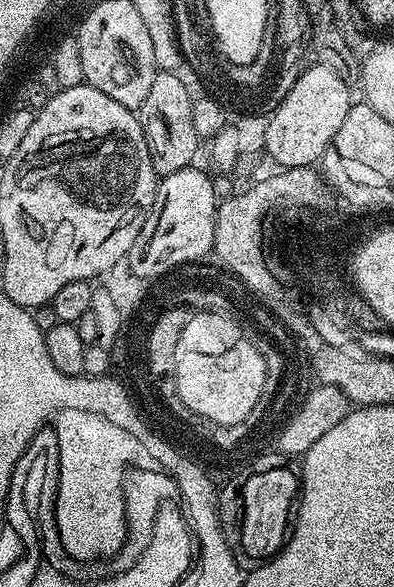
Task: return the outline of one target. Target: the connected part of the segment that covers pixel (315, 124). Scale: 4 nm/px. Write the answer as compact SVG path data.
M316 62L292 84L292 89L284 96L280 105L271 109L268 122L262 130L269 133L267 159L280 164L281 169L307 168L315 165L316 159L332 147L332 140L346 122L346 114L354 103L348 93L348 84L327 63Z

